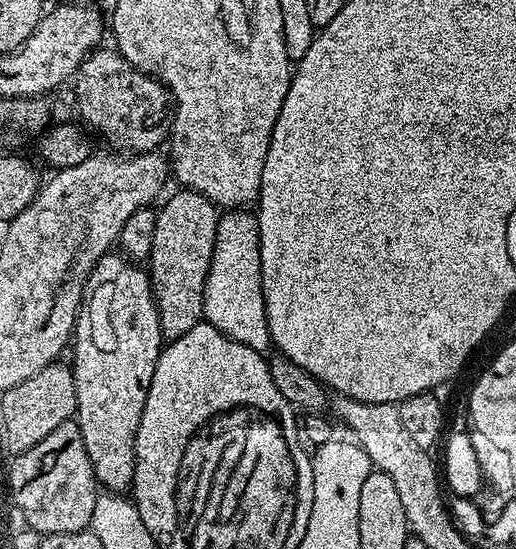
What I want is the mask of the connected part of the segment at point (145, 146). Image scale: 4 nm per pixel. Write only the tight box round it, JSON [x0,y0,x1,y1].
[72,47,172,154]

